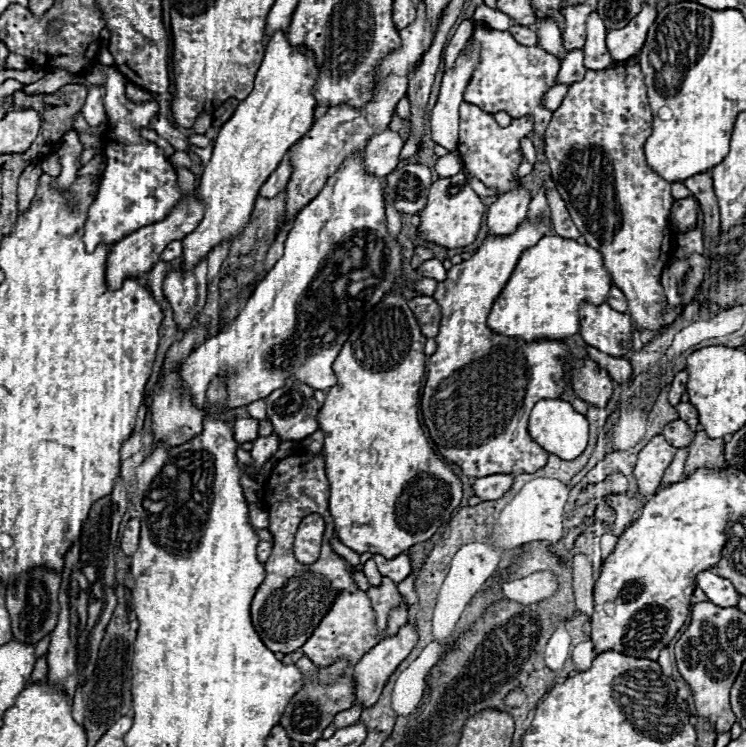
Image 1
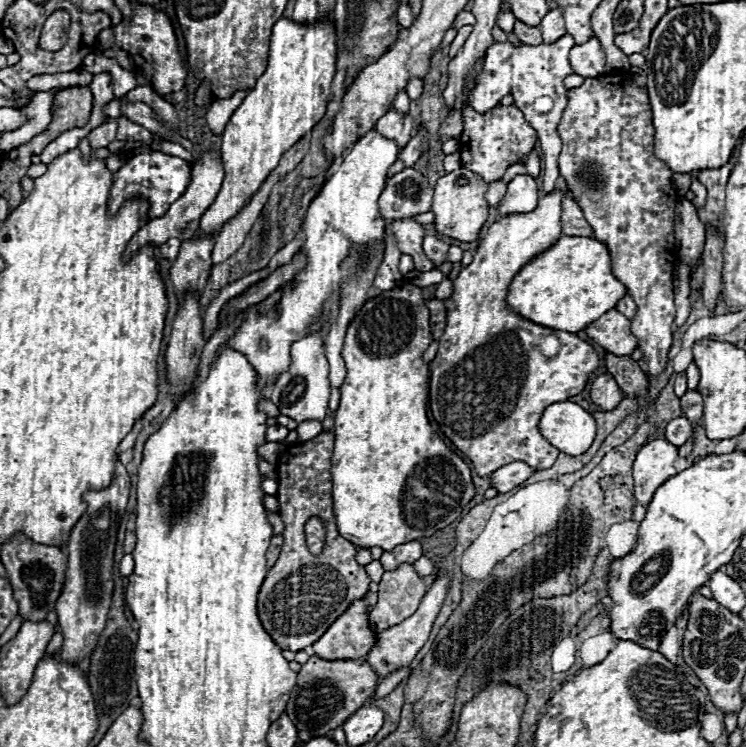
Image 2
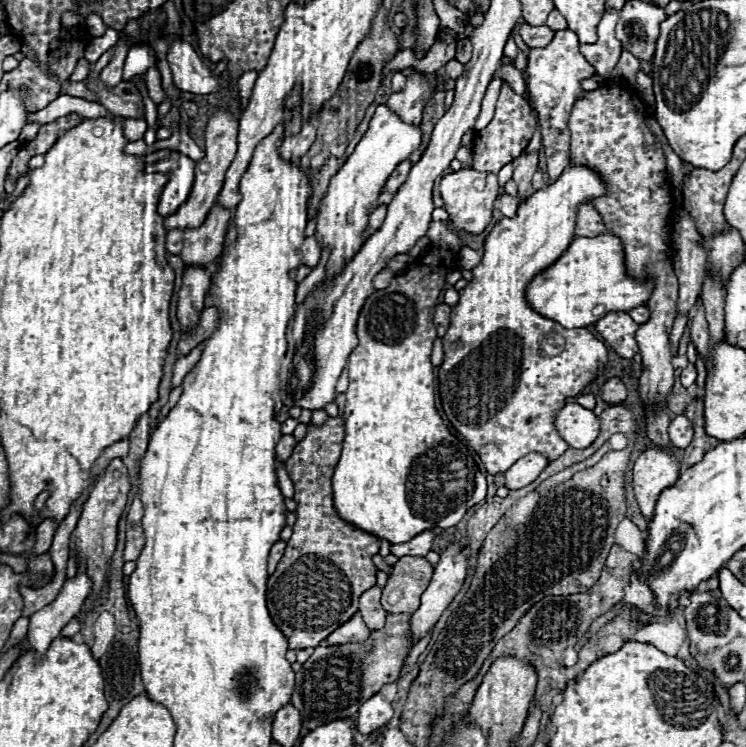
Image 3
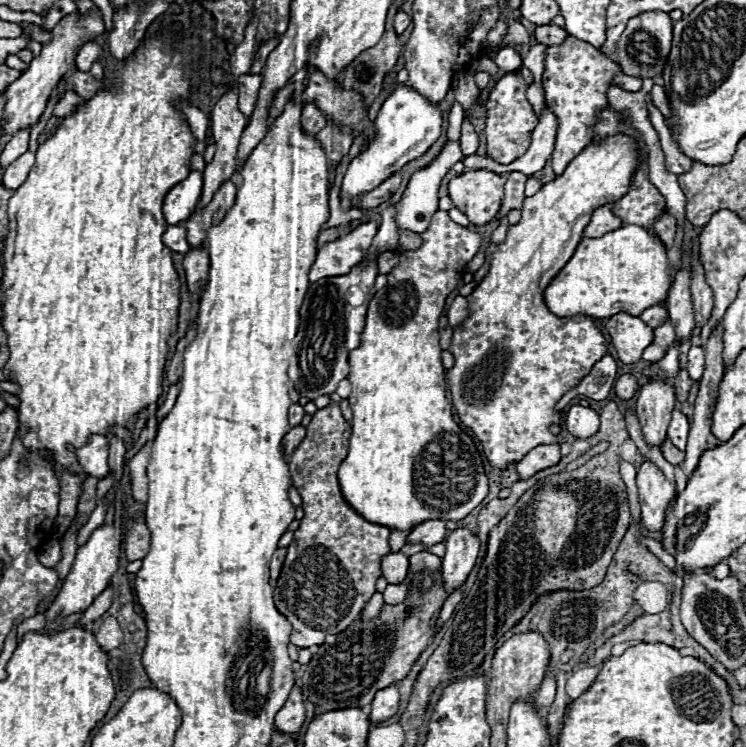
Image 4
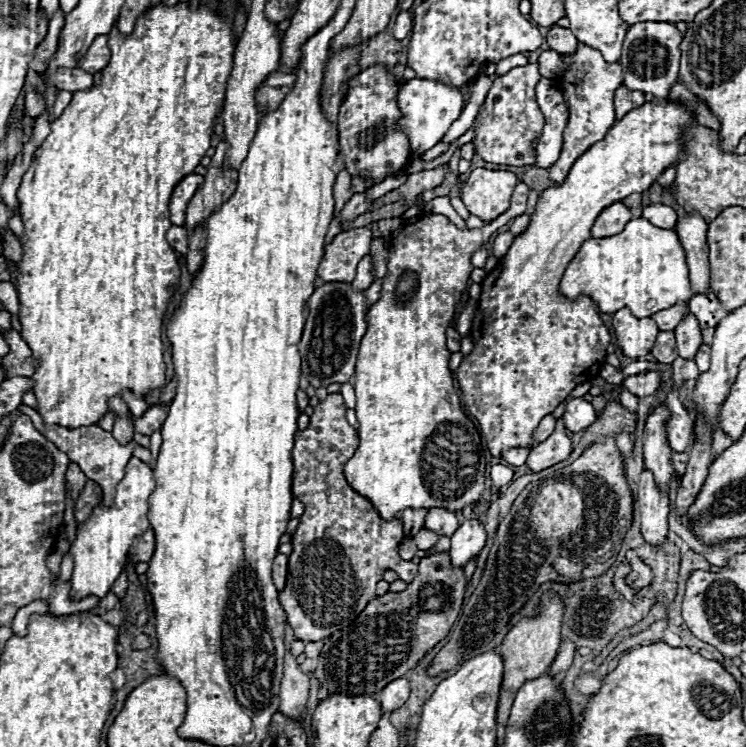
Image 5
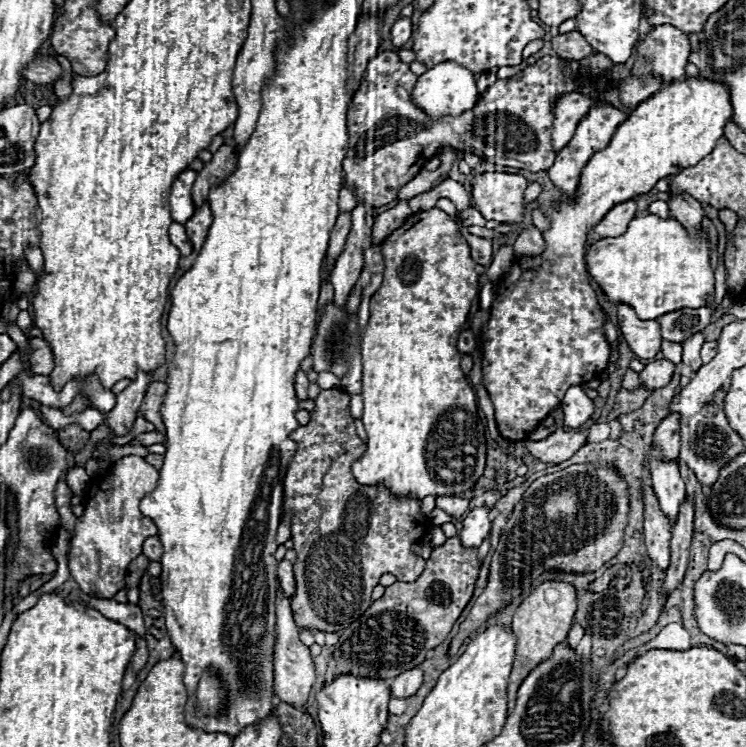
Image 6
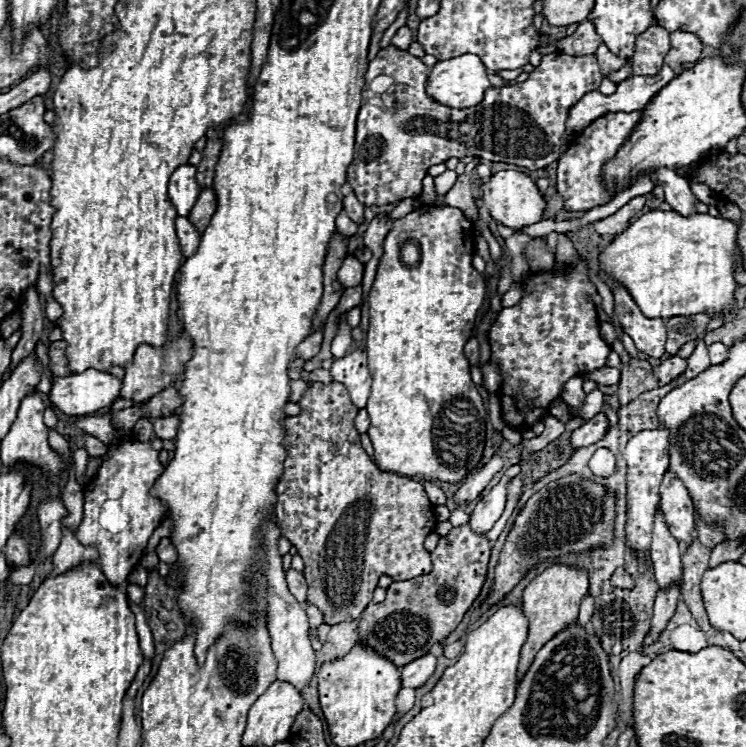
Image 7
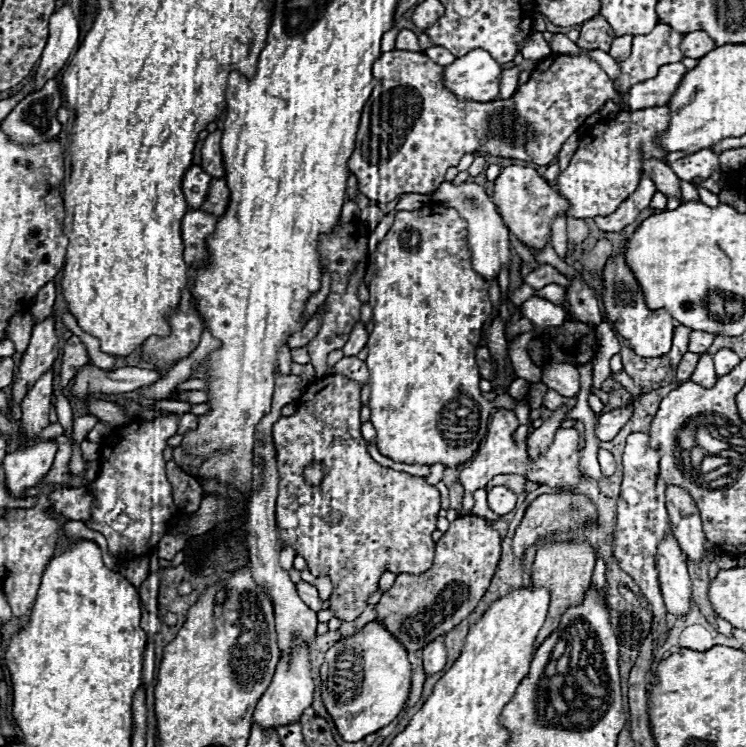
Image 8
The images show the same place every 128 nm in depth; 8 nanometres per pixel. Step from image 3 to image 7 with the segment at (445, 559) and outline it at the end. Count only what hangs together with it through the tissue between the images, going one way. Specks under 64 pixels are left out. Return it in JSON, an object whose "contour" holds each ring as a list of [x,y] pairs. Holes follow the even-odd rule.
{"contour":[[[513,465],[506,470],[498,486],[494,486],[474,508],[470,514],[470,528],[474,528],[476,534],[486,534],[494,522],[500,518],[504,504],[506,504],[506,484],[512,480],[516,474],[521,472],[520,465]]]}

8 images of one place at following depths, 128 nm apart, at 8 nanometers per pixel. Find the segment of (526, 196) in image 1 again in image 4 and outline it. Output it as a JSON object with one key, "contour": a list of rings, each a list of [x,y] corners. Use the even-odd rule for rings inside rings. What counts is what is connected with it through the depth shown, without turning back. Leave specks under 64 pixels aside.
{"contour":[[[544,108],[538,126],[532,132],[530,148],[526,150],[524,156],[508,164],[506,170],[516,170],[526,176],[540,172],[544,164],[550,160],[550,154],[554,150],[554,140],[556,140],[556,118],[548,108]]]}

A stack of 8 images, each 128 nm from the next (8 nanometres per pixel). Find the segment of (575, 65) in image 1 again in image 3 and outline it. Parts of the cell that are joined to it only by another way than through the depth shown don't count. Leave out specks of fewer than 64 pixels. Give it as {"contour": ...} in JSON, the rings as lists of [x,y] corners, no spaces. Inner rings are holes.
{"contour":[[[616,10],[606,12],[602,16],[602,22],[598,24],[598,40],[594,44],[580,44],[580,52],[582,56],[586,56],[596,76],[610,76],[620,58],[622,44],[614,36],[616,22],[618,22],[618,12]]]}

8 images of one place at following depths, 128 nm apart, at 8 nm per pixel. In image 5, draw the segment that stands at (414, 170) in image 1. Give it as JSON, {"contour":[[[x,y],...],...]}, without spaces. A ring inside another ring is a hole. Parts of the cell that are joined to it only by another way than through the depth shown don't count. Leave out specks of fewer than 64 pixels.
{"contour":[[[368,228],[340,232],[330,244],[326,244],[316,276],[324,282],[352,282],[358,262],[370,254],[370,242],[372,232]]]}

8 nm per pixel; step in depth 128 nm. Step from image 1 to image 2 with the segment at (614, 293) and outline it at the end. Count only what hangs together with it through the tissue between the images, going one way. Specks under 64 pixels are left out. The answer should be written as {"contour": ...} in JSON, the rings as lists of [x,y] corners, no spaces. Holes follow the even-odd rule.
{"contour":[[[626,294],[626,296],[616,304],[616,310],[622,312],[626,318],[634,318],[634,314],[636,314],[636,304],[634,304],[634,300]]]}

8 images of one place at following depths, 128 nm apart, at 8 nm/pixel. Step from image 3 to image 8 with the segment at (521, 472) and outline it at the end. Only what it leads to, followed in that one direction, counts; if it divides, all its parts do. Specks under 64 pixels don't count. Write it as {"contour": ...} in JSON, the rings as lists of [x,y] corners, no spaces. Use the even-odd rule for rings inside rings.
{"contour":[[[622,406],[622,408],[616,408],[612,412],[606,412],[602,414],[598,420],[596,420],[596,426],[594,426],[594,434],[600,442],[608,442],[612,440],[620,428],[630,420],[630,414],[632,414],[632,406]]]}

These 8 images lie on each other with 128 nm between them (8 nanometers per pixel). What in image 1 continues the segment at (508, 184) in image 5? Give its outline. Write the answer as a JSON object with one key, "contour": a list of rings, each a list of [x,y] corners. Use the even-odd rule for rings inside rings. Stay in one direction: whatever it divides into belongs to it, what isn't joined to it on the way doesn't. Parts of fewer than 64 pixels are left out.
{"contour":[[[462,172],[452,178],[440,178],[432,184],[426,206],[420,210],[418,238],[424,242],[434,242],[444,248],[464,248],[476,240],[484,216],[484,204],[478,194],[468,186]]]}

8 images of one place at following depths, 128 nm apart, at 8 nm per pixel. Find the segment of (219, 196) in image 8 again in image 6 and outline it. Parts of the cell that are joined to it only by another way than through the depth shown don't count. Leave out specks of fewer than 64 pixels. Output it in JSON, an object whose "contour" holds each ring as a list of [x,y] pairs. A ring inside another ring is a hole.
{"contour":[[[208,202],[202,208],[198,208],[194,212],[194,216],[184,224],[186,226],[186,234],[188,234],[190,242],[192,242],[194,254],[200,252],[200,248],[202,248],[202,244],[206,240],[206,232],[210,228],[210,224],[212,224],[212,214],[210,214],[210,208],[208,208]]]}

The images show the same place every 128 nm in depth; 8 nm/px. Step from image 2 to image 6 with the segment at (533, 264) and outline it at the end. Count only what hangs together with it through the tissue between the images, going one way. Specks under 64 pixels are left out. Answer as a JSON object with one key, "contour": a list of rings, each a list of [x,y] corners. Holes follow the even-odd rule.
{"contour":[[[652,214],[636,216],[622,236],[594,242],[584,260],[590,276],[606,294],[606,300],[630,304],[642,320],[654,320],[680,308],[700,308],[704,306],[704,298],[714,290],[706,232],[690,238],[674,218],[660,220]]]}

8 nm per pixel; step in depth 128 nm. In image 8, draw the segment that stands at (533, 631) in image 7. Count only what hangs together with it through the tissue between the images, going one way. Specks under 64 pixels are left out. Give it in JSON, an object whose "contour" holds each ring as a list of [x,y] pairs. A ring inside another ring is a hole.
{"contour":[[[544,542],[540,546],[534,566],[532,566],[532,588],[548,588],[550,608],[548,608],[544,626],[536,634],[534,648],[538,648],[542,644],[542,640],[546,640],[546,636],[550,636],[550,632],[554,632],[558,628],[562,612],[566,612],[566,608],[572,608],[574,604],[582,602],[582,596],[590,588],[594,562],[596,562],[596,556],[594,556],[590,542],[560,542],[560,544]]]}

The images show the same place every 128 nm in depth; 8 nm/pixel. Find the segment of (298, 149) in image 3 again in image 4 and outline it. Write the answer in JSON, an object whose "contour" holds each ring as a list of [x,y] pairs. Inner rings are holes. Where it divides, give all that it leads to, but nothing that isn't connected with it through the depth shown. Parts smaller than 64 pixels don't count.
{"contour":[[[306,104],[306,106],[302,108],[302,118],[300,118],[300,122],[302,122],[302,130],[304,130],[306,134],[314,136],[314,134],[318,134],[318,132],[324,128],[324,124],[326,124],[326,114],[320,112],[314,104]]]}

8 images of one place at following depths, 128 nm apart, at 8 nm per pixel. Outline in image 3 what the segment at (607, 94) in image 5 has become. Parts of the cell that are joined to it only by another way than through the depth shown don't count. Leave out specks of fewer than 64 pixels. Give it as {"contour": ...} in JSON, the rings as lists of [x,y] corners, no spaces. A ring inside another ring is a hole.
{"contour":[[[560,30],[554,34],[554,38],[548,46],[530,48],[528,66],[522,72],[522,78],[526,82],[526,92],[530,96],[530,106],[534,112],[538,112],[538,122],[542,128],[542,144],[544,144],[544,152],[546,152],[546,168],[548,168],[548,176],[552,182],[570,166],[568,118],[570,118],[574,102],[584,92],[580,88],[580,80],[594,76],[592,66],[578,52],[578,46],[580,46],[580,42],[574,32]]]}

